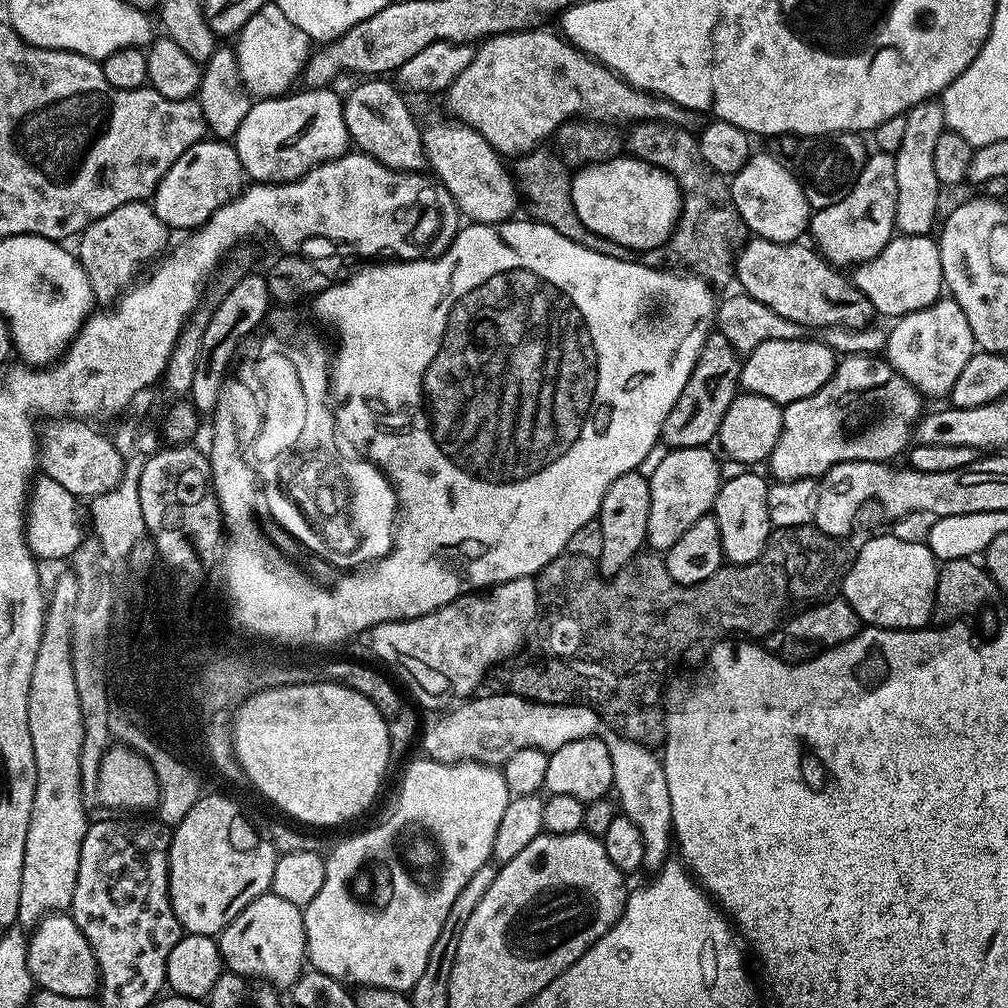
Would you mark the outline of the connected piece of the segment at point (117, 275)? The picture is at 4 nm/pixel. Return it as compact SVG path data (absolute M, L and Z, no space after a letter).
M138 200L118 206L118 210L110 210L106 218L90 222L78 237L78 255L80 265L86 270L86 278L90 278L95 303L100 306L115 304L149 265L169 251L168 236L170 229L158 214L154 214L151 203Z

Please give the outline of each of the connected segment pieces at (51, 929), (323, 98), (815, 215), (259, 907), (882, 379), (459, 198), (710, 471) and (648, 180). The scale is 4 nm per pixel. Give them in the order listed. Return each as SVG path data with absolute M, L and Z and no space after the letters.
M63 912L45 916L33 928L27 941L27 966L39 989L80 999L91 999L99 991L100 971L93 948L71 915Z
M331 87L299 91L257 99L246 118L242 118L242 126L238 126L234 143L249 181L285 184L306 175L311 168L323 164L325 160L333 160L349 151L341 93L332 92L336 90Z
M873 151L868 161L862 166L862 174L858 174L858 182L854 182L854 190L846 194L834 206L815 209L810 216L810 236L813 236L815 247L821 256L833 266L844 266L840 264L865 264L878 254L882 254L885 246L892 241L896 232L896 207L898 206L898 177L894 174L896 158L893 153Z
M270 890L254 898L234 922L218 934L220 959L223 967L239 976L263 978L277 989L288 990L306 970L306 930L304 914L294 902L278 898Z
M845 355L836 365L836 373L830 382L826 382L826 386L822 386L822 390L783 405L782 434L778 434L778 442L768 455L766 468L773 472L776 480L810 480L823 476L842 462L895 461L895 456L913 443L916 423L926 408L924 404L925 397L909 380L902 378L902 374L898 374L898 370L894 370L883 355Z
M447 119L425 123L422 128L424 153L431 175L452 195L461 217L477 224L500 224L513 219L517 215L518 193L509 165L478 130L455 119Z
M711 447L673 448L662 458L658 470L648 477L650 486L650 518L646 522L646 544L661 554L668 551L698 518L713 511L716 495L722 483L717 453Z
M620 154L614 162L587 164L571 177L571 181L574 210L578 210L578 218L582 218L588 232L612 244L633 248L636 251L633 253L643 254L652 248L662 247L679 222L681 193L678 182L667 170L638 160L631 154Z

